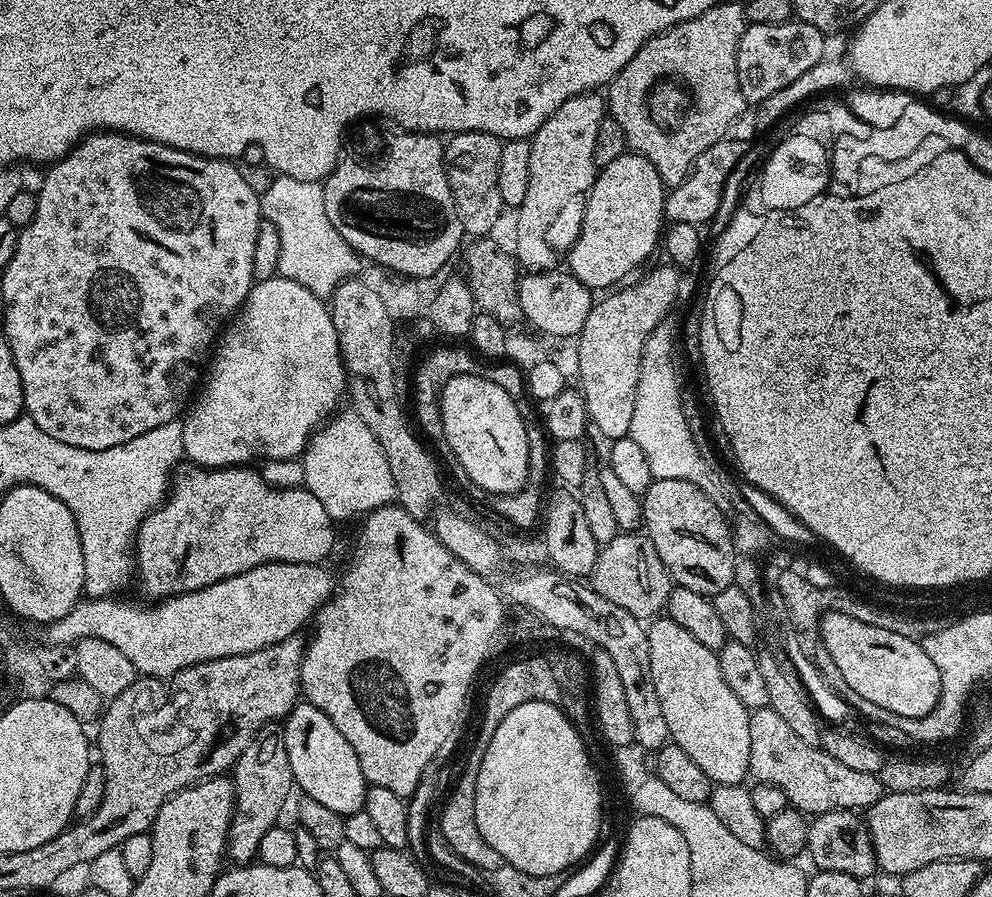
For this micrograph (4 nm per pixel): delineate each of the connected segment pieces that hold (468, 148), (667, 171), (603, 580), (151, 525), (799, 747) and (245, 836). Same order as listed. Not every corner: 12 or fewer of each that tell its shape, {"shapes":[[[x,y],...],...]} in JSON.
{"shapes":[[[447,137],[444,169],[465,233],[484,238],[506,212],[500,137]],[[744,5],[660,32],[606,88],[669,189],[743,114]],[[621,532],[599,549],[590,586],[641,620],[674,581],[654,542]],[[252,466],[181,467],[140,524],[152,602],[264,563],[317,564],[337,525]],[[772,708],[751,709],[751,779],[797,812],[867,810],[886,789]],[[258,730],[230,779],[226,856],[243,866],[294,792],[283,731]]]}

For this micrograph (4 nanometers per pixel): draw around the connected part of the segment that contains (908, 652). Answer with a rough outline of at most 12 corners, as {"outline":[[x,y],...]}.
{"outline":[[828,610],[819,643],[851,689],[920,719],[939,702],[921,641]]}

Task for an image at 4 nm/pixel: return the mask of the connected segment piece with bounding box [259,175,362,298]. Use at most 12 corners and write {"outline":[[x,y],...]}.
{"outline":[[277,175],[259,198],[279,275],[328,298],[361,257],[326,218],[323,183]]}

